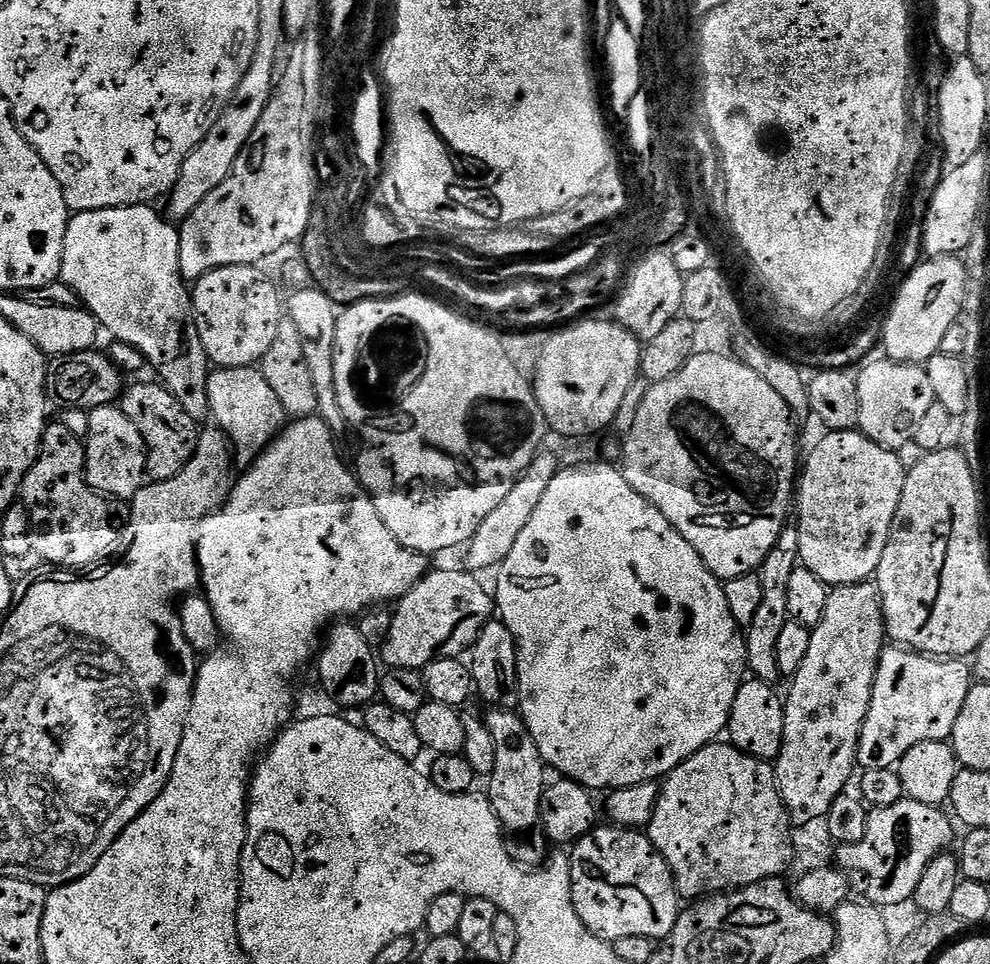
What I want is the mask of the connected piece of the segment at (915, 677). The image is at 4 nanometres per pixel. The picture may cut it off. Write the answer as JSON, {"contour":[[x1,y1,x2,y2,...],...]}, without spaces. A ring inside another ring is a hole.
{"contour":[[903,646,885,647,878,662,874,690,870,694,870,710,858,742,857,765,864,770,896,768,900,759,914,750,914,746,927,740,947,741,954,730,954,722,958,722,958,714,962,714,962,702,966,702,966,694,974,683,973,669,964,664,967,663,960,658,925,656,922,652,913,652,911,648]]}

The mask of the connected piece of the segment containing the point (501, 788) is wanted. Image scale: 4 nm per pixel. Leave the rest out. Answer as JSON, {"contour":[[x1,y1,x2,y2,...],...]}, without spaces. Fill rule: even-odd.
{"contour":[[489,707,487,711,482,718,486,722,486,730,490,730,490,735,494,738,498,762,494,762,492,775,487,777,486,795,504,830,504,843,508,846,508,852,517,864,523,864,525,868,532,870,543,865,550,855,550,841,540,824,542,794,546,787,546,765,542,750,538,750,538,742,534,742,519,711,493,707]]}

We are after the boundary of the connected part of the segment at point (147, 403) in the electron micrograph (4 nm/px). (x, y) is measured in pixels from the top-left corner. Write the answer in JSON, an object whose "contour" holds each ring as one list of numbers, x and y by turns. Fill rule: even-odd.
{"contour":[[131,384,123,389,118,407,124,411,126,418,130,418,130,422,134,422,134,426,138,426,138,434,142,434,144,451,148,453,147,479,155,482,174,478,174,474,182,474,186,462,190,462,196,452,196,443,201,433,198,421,182,410,178,398,174,398,174,394,163,384]]}

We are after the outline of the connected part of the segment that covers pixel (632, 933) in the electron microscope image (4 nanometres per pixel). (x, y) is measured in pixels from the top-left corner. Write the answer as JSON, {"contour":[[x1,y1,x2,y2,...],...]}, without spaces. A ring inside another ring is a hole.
{"contour":[[597,826,587,832,570,848,572,861,572,901,578,918,600,940,641,937,657,942,664,939,678,922,682,911,682,897,676,891,672,871,664,856,652,845,652,839,634,828]]}

